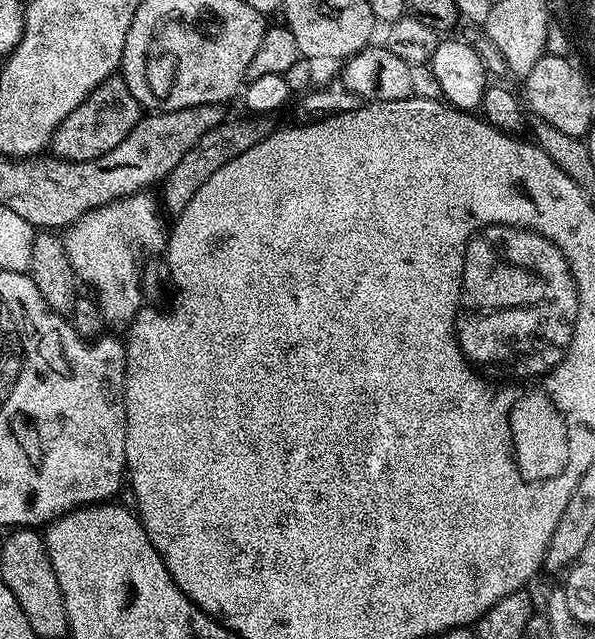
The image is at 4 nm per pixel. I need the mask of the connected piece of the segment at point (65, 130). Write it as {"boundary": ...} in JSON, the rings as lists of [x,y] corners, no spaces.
{"boundary":[[[113,77],[94,88],[86,101],[82,101],[82,105],[78,105],[78,109],[74,109],[74,113],[70,113],[70,117],[66,117],[62,125],[58,125],[58,129],[52,134],[51,154],[55,158],[66,159],[69,163],[97,159],[102,157],[102,153],[110,153],[114,145],[122,145],[130,129],[134,129],[141,118],[140,103],[131,95],[122,78]]]}

